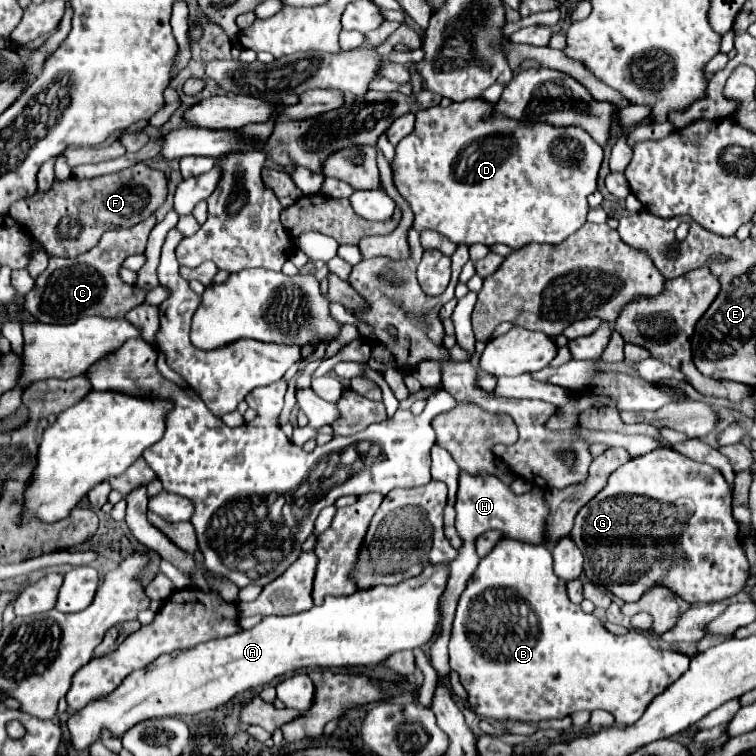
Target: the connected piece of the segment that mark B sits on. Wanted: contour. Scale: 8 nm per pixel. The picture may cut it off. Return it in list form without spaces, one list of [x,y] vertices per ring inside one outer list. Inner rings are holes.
[[[502,539],[492,553],[488,553],[478,569],[474,571],[474,575],[470,577],[460,601],[458,601],[458,609],[456,609],[456,619],[454,619],[454,627],[452,627],[452,637],[450,637],[450,667],[452,671],[458,673],[460,683],[464,685],[466,693],[468,693],[468,703],[470,709],[480,715],[480,717],[488,717],[488,719],[500,719],[500,721],[524,721],[524,723],[538,723],[542,719],[564,719],[570,713],[576,711],[596,711],[596,709],[604,709],[610,711],[616,717],[616,725],[632,725],[634,721],[638,721],[642,717],[642,713],[646,711],[646,705],[660,693],[664,691],[670,683],[674,683],[686,669],[688,669],[688,655],[678,653],[678,651],[670,651],[670,649],[656,649],[650,645],[648,637],[638,633],[638,631],[628,631],[626,635],[614,635],[610,633],[602,621],[594,615],[586,615],[580,605],[574,605],[568,595],[566,595],[566,583],[554,575],[552,571],[552,553],[548,551],[548,547],[544,545],[532,545],[532,543],[524,543],[524,541],[516,541],[516,539]]]

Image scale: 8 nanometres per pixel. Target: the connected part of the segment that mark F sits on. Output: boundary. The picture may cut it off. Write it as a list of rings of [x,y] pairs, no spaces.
[[[144,163],[92,179],[54,183],[46,193],[34,193],[10,205],[10,217],[30,229],[48,255],[78,257],[92,249],[108,229],[132,227],[154,213],[166,199],[166,177]]]

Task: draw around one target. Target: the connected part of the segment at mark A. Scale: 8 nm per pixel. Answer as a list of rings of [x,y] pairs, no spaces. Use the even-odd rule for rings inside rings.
[[[428,565],[418,577],[406,579],[398,585],[376,585],[368,591],[358,591],[348,597],[326,597],[320,607],[288,615],[288,617],[266,617],[262,623],[248,631],[234,633],[224,639],[212,639],[202,645],[160,655],[144,669],[130,673],[112,693],[92,701],[84,709],[76,711],[66,719],[70,733],[68,743],[76,751],[86,751],[92,743],[102,739],[102,731],[110,731],[112,737],[122,737],[136,723],[146,719],[194,715],[200,711],[216,709],[228,703],[242,691],[270,685],[276,677],[296,673],[310,667],[350,667],[350,665],[378,665],[390,653],[402,649],[424,647],[438,631],[438,599],[446,589],[448,565]]]

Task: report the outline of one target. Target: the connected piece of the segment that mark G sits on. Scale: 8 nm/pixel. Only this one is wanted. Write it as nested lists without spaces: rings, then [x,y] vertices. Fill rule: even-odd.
[[[654,449],[610,473],[606,487],[576,515],[570,539],[584,555],[584,573],[622,601],[638,601],[654,585],[670,589],[686,603],[714,603],[740,593],[750,579],[750,563],[732,517],[732,495],[722,473],[670,449]]]

